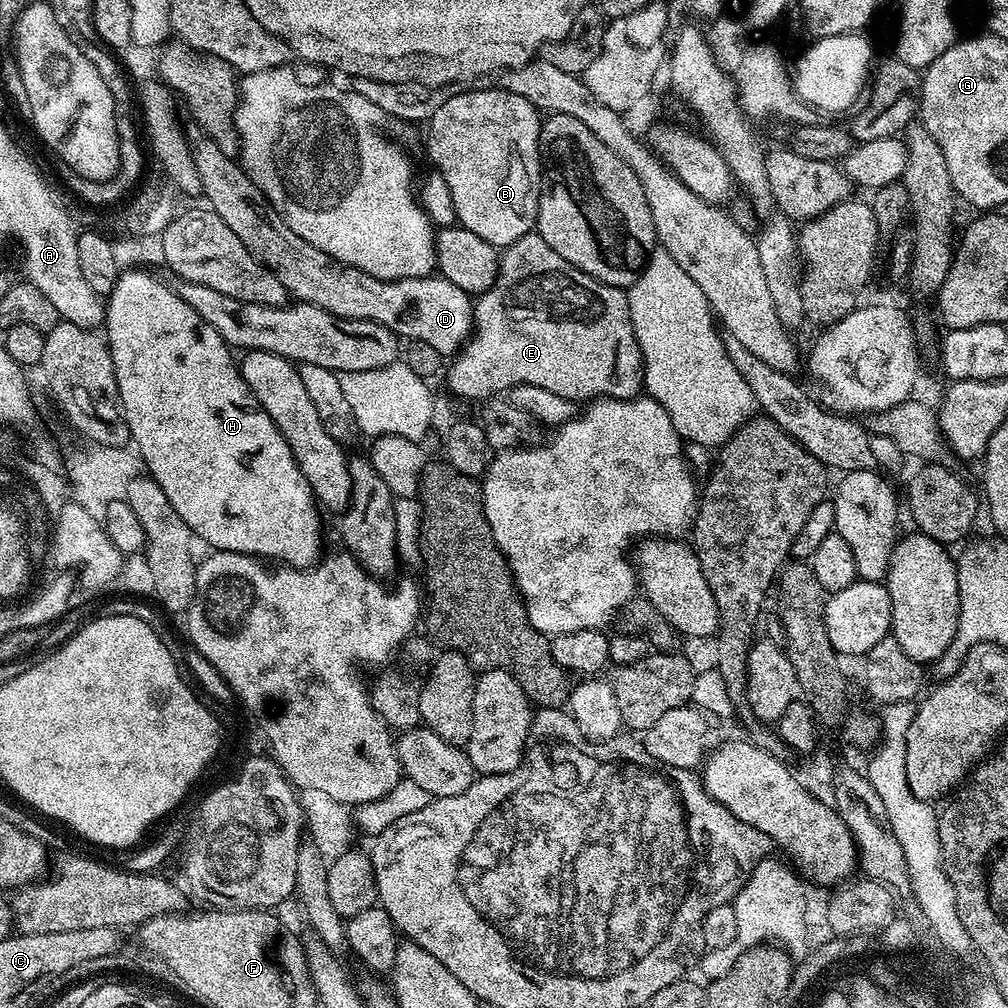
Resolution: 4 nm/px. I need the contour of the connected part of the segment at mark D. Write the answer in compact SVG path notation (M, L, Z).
M207 138L193 139L190 147L198 170L199 191L204 192L207 207L234 230L238 242L262 266L266 266L282 282L289 297L313 304L347 320L373 320L386 326L404 340L430 342L441 357L448 358L460 351L472 335L474 300L454 282L439 274L383 280L374 278L349 264L332 260L318 246L310 246L306 238L298 238L290 226L274 210L274 206L254 186L254 182L233 157L218 150L218 142Z

